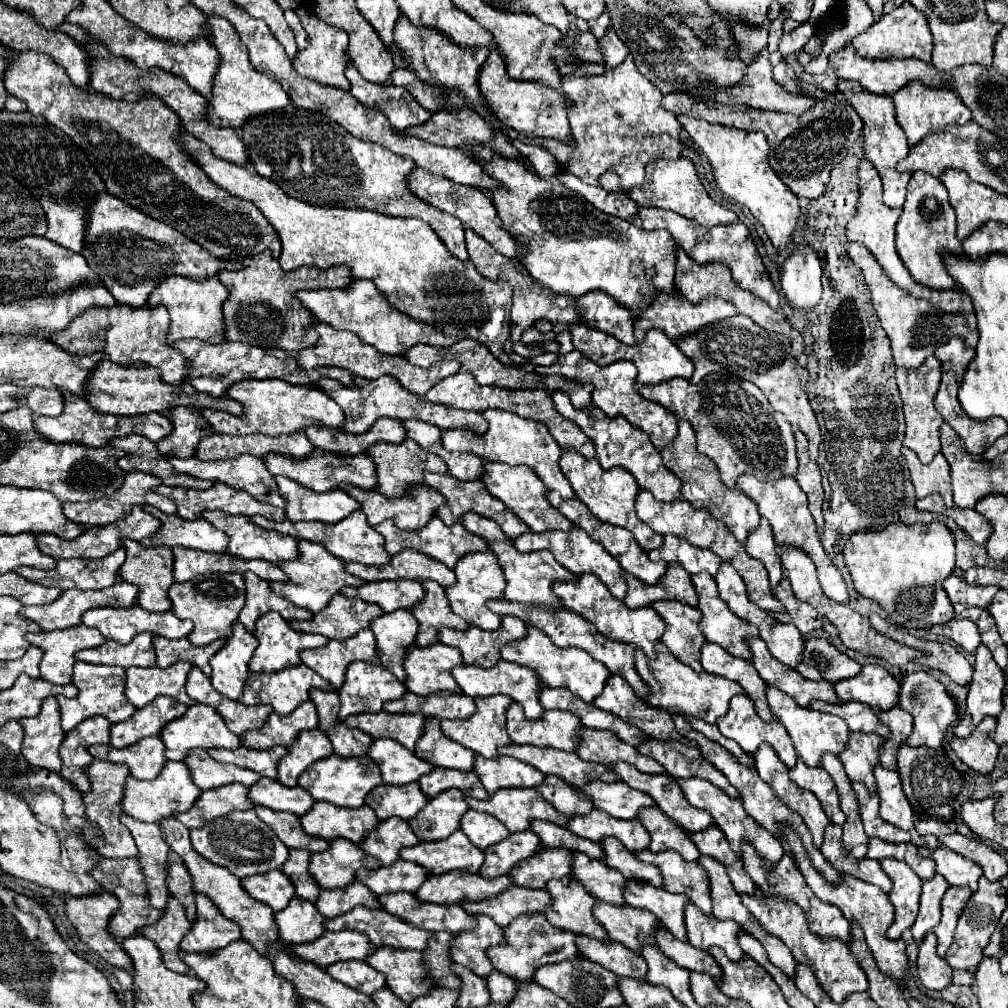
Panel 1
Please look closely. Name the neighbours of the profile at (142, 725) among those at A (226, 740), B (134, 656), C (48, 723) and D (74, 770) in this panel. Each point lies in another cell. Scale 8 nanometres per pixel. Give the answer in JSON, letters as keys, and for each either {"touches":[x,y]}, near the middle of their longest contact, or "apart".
{"A":{"touches":[172,720]},"B":"apart","C":"apart","D":{"touches":[109,732]}}

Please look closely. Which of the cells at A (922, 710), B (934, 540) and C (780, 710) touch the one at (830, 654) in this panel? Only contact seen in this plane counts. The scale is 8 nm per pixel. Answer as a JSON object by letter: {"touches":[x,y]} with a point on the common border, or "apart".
{"A":"apart","B":"apart","C":"apart"}

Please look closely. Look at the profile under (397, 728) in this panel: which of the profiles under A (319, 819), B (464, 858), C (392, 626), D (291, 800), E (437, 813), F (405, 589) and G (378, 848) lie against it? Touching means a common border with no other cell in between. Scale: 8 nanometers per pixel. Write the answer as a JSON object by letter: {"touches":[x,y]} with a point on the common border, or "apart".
{"A":"apart","B":"apart","C":"apart","D":"apart","E":"apart","F":"apart","G":"apart"}

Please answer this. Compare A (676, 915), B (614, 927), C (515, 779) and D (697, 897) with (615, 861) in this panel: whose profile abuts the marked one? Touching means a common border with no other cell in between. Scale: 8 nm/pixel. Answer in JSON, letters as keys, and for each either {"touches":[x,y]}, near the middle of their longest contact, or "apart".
{"A":{"touches":[644,882]},"B":"apart","C":"apart","D":{"touches":[649,863]}}

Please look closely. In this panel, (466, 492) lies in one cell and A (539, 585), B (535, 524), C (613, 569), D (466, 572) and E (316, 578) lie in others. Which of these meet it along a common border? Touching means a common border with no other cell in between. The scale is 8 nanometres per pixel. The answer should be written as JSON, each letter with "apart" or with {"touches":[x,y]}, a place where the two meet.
{"A":{"touches":[488,519]},"B":{"touches":[504,505]},"C":{"touches":[520,534]},"D":"apart","E":"apart"}

